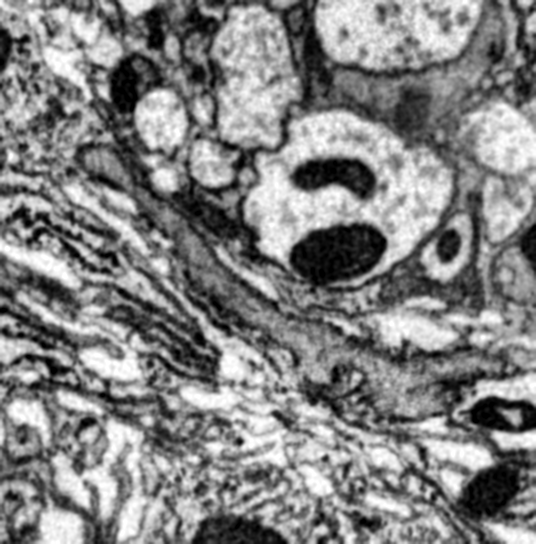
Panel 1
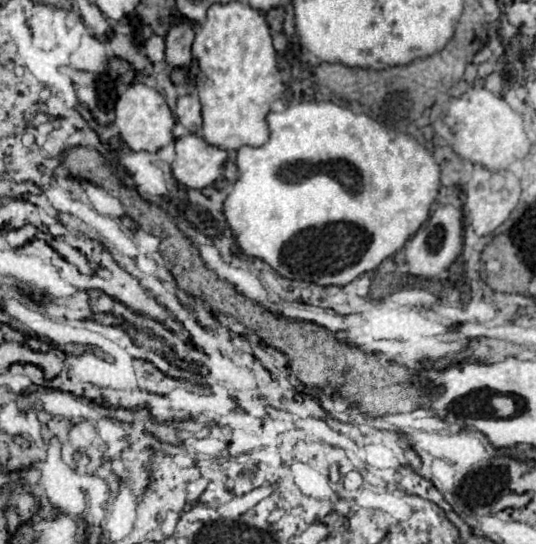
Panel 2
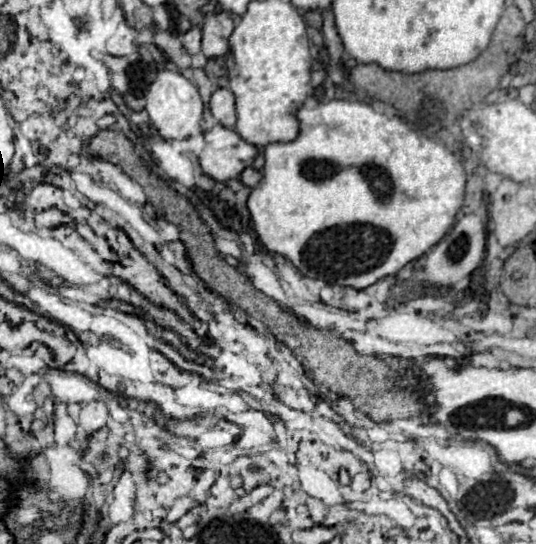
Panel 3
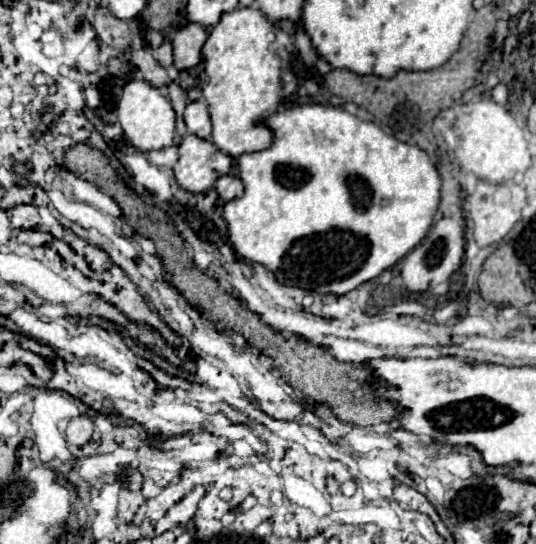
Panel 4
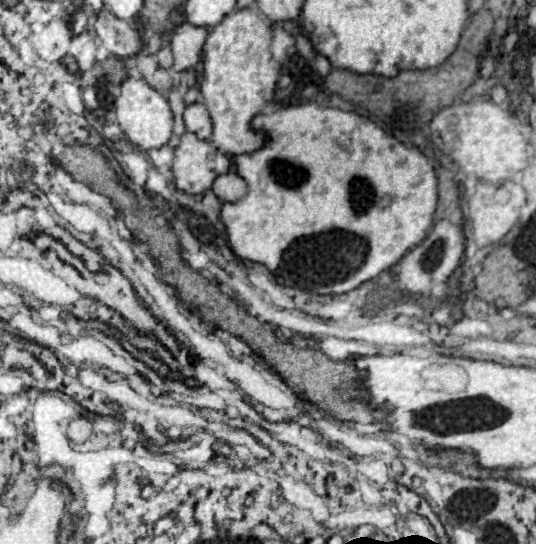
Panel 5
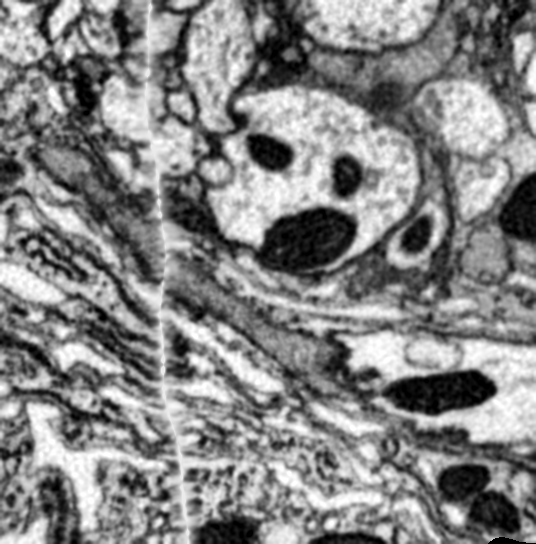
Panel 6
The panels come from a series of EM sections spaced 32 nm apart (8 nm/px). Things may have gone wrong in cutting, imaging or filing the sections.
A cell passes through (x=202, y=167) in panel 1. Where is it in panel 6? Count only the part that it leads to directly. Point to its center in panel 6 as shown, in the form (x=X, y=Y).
(x=179, y=147)

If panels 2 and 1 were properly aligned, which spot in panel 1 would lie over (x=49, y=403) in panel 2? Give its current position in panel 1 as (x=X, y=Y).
(x=56, y=400)

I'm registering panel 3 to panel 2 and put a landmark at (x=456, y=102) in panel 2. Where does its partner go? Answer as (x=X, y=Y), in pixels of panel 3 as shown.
(x=489, y=112)

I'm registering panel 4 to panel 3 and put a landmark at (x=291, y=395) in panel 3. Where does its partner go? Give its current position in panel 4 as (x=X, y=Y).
(x=276, y=403)

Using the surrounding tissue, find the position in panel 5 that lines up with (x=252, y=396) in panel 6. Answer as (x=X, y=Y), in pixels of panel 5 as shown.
(x=260, y=415)

